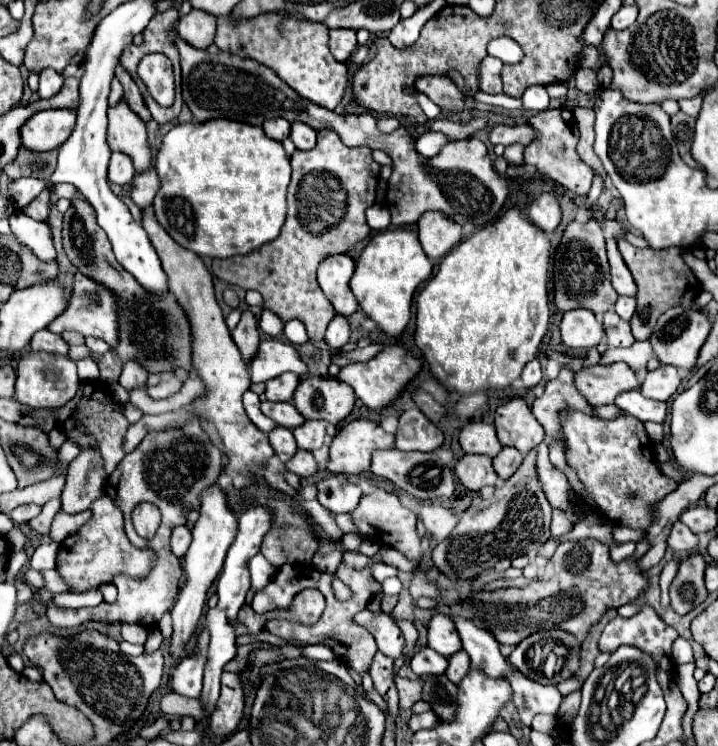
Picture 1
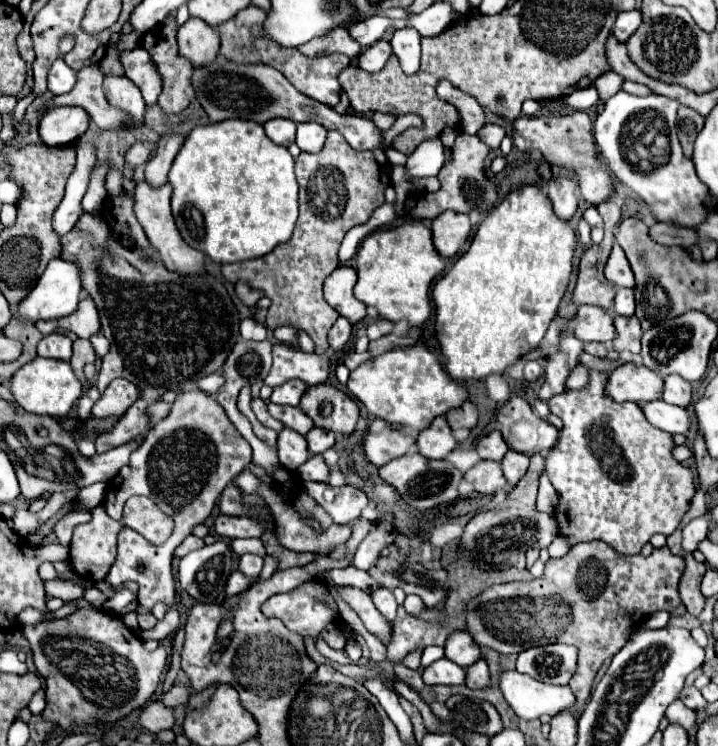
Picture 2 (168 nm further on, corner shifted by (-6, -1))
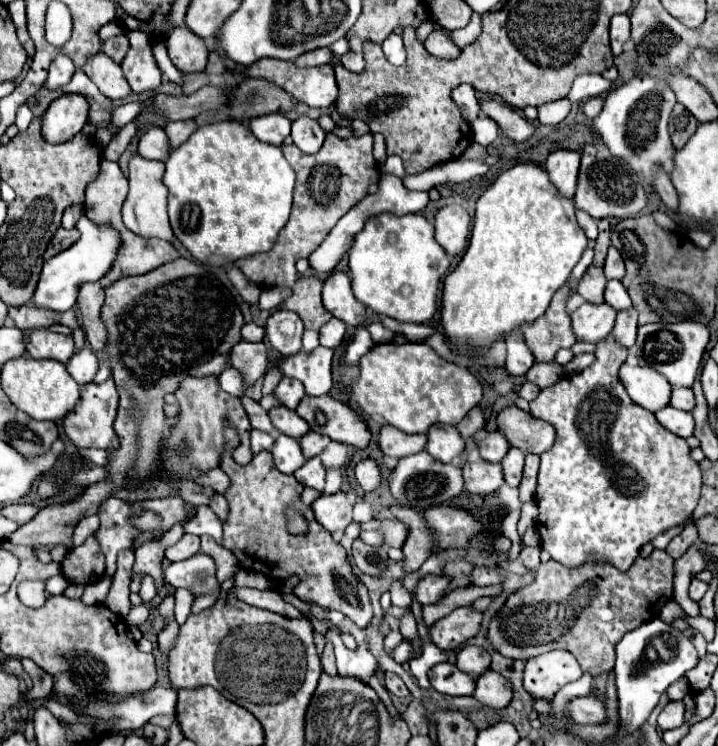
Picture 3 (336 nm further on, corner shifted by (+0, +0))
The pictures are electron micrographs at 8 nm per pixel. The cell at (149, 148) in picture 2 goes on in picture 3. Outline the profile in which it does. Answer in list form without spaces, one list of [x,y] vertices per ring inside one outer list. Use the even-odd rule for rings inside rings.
[[[149,127],[141,135],[139,145],[137,145],[137,153],[145,159],[165,159],[167,149],[169,149],[169,143],[161,127]]]

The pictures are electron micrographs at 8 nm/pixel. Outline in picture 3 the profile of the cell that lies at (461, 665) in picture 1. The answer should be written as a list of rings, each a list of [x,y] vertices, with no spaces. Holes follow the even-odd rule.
[[[487,669],[475,679],[475,693],[473,697],[483,705],[493,709],[501,709],[511,701],[511,683],[499,675],[497,671]]]

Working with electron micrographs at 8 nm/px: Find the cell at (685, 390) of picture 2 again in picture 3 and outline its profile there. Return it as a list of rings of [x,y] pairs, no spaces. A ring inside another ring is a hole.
[[[673,387],[671,391],[671,405],[675,409],[683,409],[683,411],[691,411],[695,407],[695,397],[693,397],[693,391],[687,387]]]

